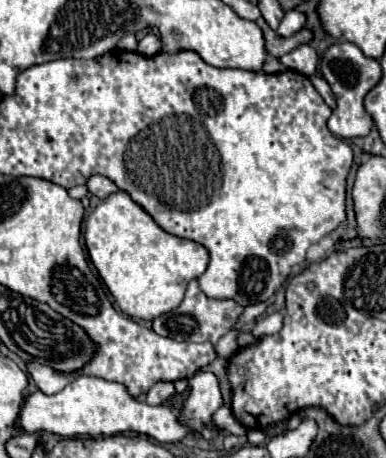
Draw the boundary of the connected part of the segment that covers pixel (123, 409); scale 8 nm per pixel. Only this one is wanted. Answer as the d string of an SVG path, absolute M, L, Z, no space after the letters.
M79 376L75 382L67 384L57 394L43 394L41 390L35 390L31 394L25 394L25 400L19 410L19 428L25 434L33 432L53 432L63 438L73 436L113 436L121 432L137 432L147 434L149 438L157 442L179 442L183 436L189 434L189 430L177 422L173 416L173 410L167 404L149 406L147 402L141 402L133 398L127 388L119 382L109 382L99 376Z

